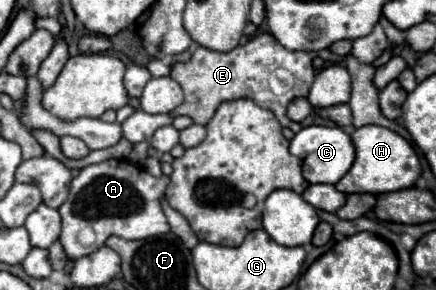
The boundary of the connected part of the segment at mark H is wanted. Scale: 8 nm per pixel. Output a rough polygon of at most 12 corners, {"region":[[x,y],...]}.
{"region":[[382,126],[352,132],[356,160],[344,194],[412,188],[420,160]]}

